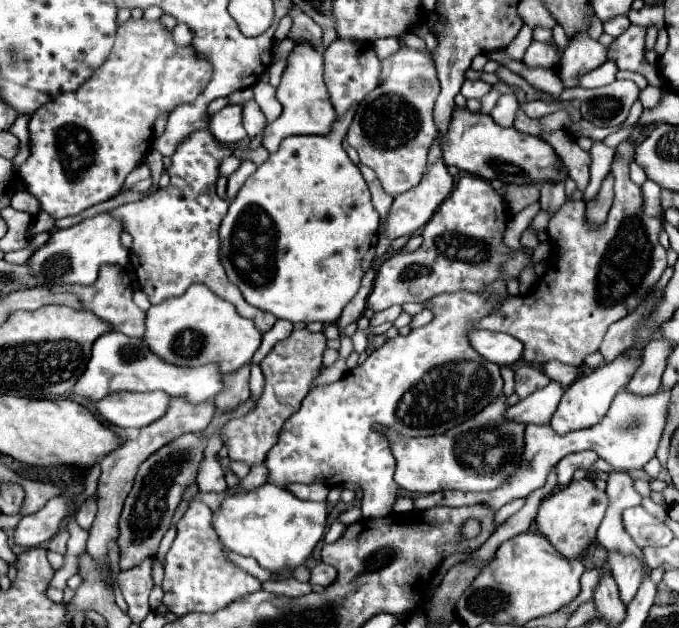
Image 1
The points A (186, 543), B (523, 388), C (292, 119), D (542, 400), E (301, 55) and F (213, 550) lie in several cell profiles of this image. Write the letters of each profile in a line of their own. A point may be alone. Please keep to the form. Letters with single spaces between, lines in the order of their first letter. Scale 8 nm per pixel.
A F
B
C E
D

